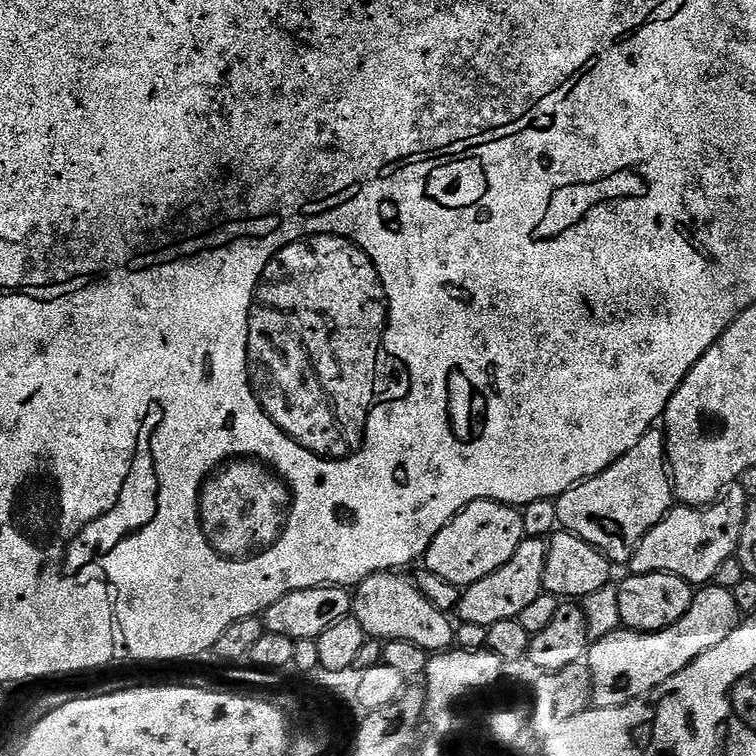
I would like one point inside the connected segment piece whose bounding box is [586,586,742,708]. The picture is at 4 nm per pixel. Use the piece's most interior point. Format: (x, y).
(626, 665)

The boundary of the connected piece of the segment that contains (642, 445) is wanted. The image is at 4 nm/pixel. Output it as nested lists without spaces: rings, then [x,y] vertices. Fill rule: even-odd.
[[[652,427],[649,432],[642,434],[638,446],[634,446],[625,456],[618,458],[618,462],[610,465],[605,472],[575,484],[573,488],[556,497],[555,501],[558,525],[563,531],[572,532],[576,536],[581,536],[586,542],[590,542],[599,552],[603,552],[613,565],[631,565],[634,550],[638,550],[644,535],[654,530],[654,526],[658,526],[658,522],[662,522],[665,514],[672,511],[674,507],[674,489],[668,467],[668,445],[665,433],[659,427]]]

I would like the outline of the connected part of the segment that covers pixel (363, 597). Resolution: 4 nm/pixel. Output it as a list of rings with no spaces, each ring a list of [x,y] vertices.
[[[400,570],[375,572],[355,585],[352,598],[351,615],[362,626],[365,637],[375,638],[381,642],[405,640],[414,642],[414,646],[423,648],[429,654],[439,654],[451,649],[452,624],[449,613],[438,610],[434,602],[422,594],[411,575]]]

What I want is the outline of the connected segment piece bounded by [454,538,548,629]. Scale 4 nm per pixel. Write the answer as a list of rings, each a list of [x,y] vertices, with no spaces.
[[[526,538],[514,550],[510,562],[498,566],[494,574],[486,574],[478,582],[469,584],[460,594],[460,600],[454,609],[455,615],[460,615],[468,626],[482,626],[488,629],[494,622],[518,620],[522,610],[534,602],[544,591],[544,575],[546,574],[546,554],[548,540],[544,538]]]

